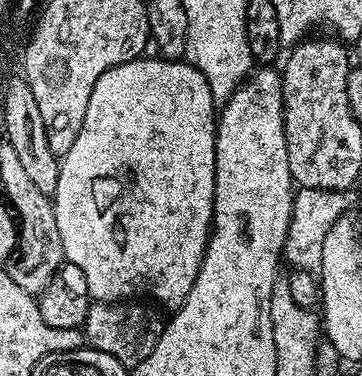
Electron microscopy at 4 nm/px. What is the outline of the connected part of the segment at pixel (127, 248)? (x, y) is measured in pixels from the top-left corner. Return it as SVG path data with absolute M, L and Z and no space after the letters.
M161 56L150 57L133 58L130 62L108 68L108 72L104 72L104 76L96 80L96 88L92 88L92 96L88 96L88 112L84 114L80 136L76 136L76 144L72 144L72 148L68 148L68 152L60 158L52 205L57 227L60 228L65 261L80 268L86 281L86 292L95 302L117 302L138 296L134 294L151 294L162 302L181 303L196 284L214 221L214 139L216 137L214 93L210 91L206 77L195 66L190 65L189 61Z

